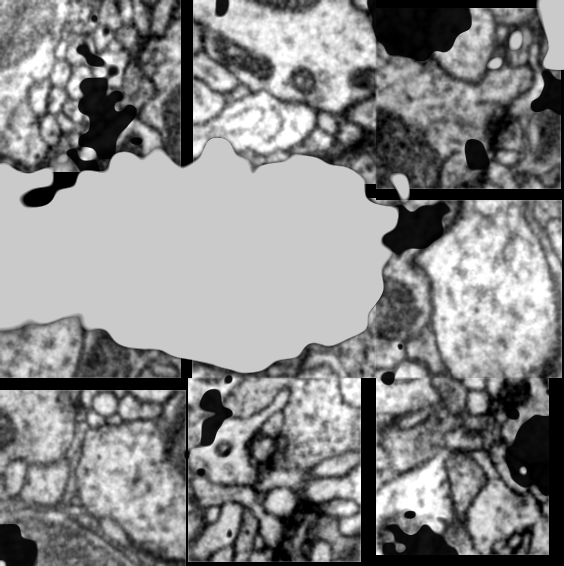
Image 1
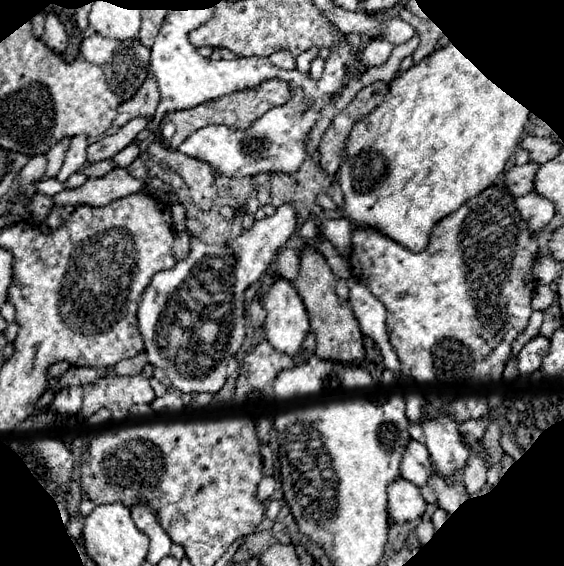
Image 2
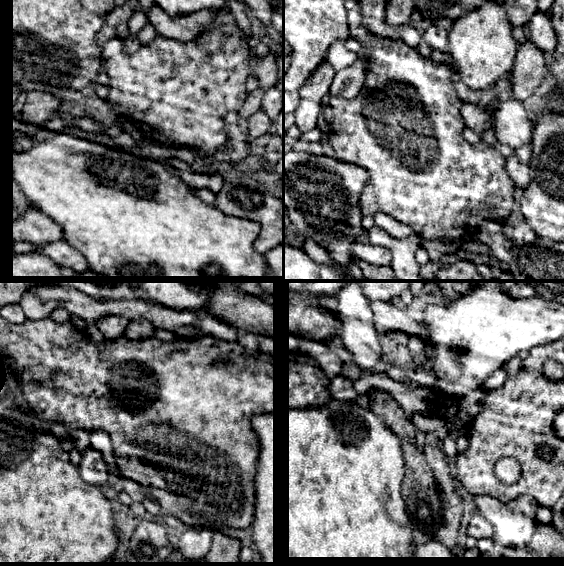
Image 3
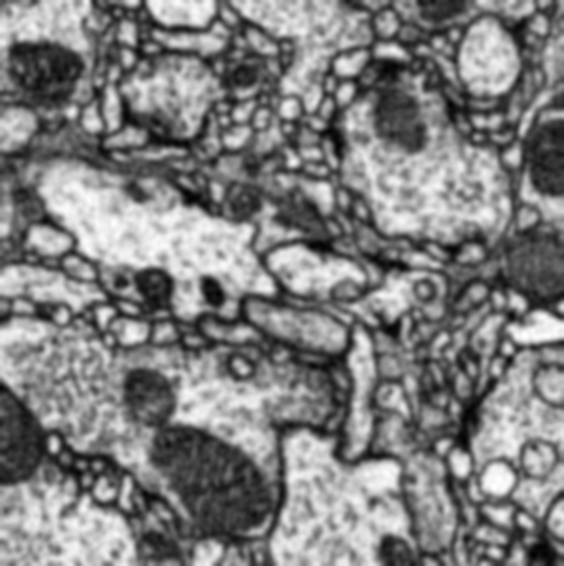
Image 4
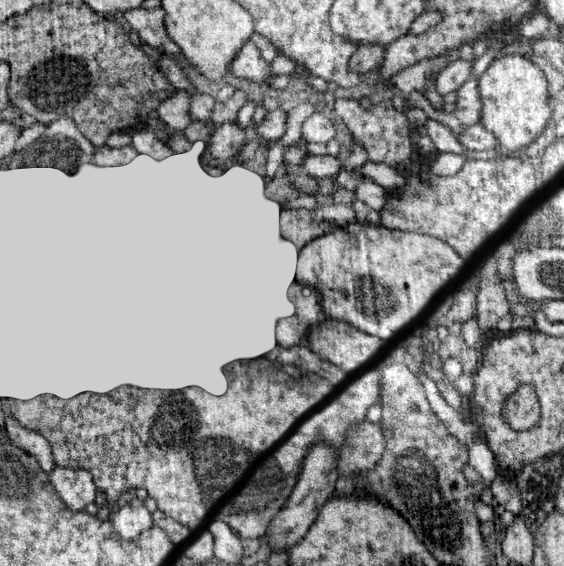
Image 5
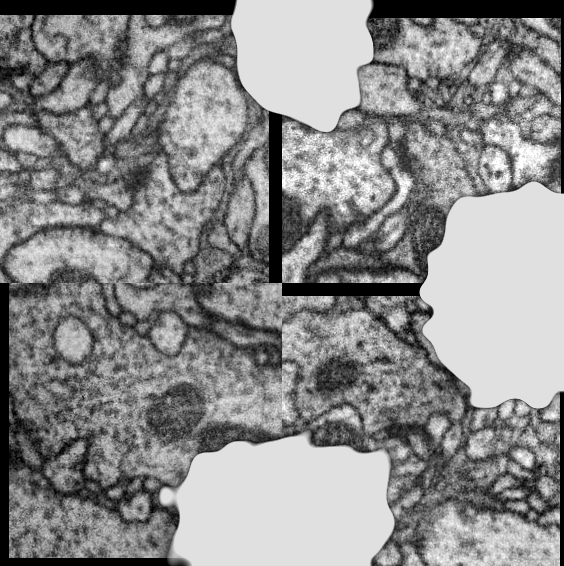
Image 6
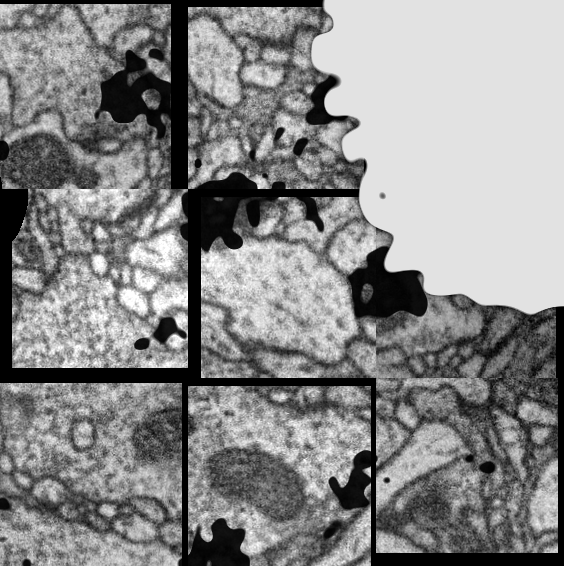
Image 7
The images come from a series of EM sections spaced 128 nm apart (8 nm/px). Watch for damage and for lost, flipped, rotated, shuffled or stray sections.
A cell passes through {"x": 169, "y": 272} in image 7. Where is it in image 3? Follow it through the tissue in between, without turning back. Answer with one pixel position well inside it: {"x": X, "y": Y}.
{"x": 33, "y": 226}

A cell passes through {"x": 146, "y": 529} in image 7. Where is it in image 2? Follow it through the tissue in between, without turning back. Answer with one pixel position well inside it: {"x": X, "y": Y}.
{"x": 529, "y": 358}

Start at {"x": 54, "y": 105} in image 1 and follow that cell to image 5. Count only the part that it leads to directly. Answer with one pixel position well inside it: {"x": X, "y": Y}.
{"x": 229, "y": 141}

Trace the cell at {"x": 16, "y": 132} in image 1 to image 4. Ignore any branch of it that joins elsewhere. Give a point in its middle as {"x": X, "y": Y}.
{"x": 171, "y": 93}

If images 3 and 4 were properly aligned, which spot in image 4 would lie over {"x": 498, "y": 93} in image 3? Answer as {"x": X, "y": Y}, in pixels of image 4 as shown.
{"x": 496, "y": 97}

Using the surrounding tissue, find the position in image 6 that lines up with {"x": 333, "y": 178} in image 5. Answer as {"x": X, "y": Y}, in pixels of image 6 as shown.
{"x": 31, "y": 186}

